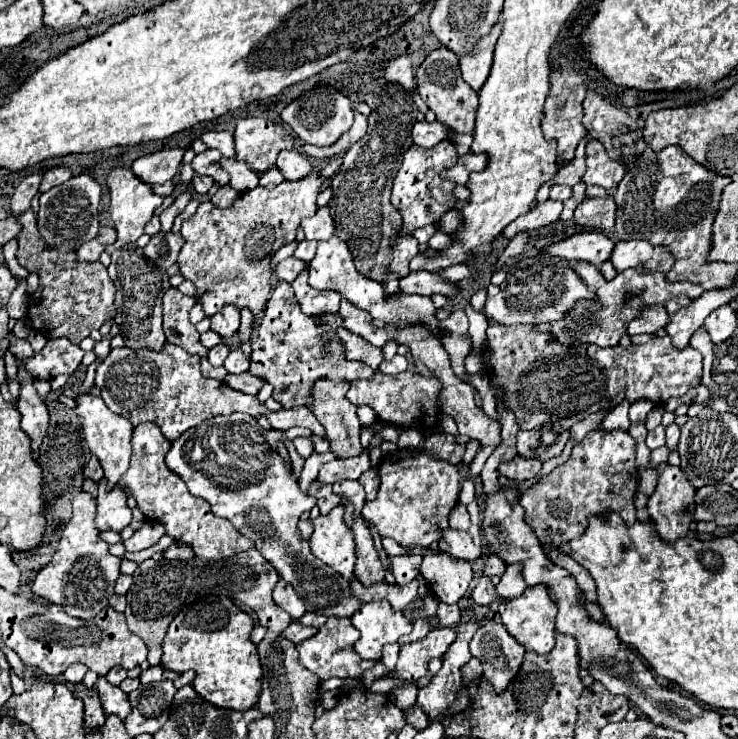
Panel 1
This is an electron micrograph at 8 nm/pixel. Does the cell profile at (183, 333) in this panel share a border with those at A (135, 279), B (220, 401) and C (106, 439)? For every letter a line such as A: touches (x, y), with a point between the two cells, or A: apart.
A: touches (162, 314)
B: touches (183, 349)
C: apart

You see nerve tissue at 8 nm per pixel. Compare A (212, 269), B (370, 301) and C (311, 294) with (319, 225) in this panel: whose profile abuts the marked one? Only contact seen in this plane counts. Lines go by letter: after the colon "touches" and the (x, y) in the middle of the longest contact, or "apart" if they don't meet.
A: touches (308, 217)
B: touches (327, 239)
C: apart

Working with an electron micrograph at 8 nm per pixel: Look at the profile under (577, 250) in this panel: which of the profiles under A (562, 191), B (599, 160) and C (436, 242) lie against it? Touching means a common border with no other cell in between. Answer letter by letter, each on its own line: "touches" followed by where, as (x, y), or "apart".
A: apart
B: apart
C: apart

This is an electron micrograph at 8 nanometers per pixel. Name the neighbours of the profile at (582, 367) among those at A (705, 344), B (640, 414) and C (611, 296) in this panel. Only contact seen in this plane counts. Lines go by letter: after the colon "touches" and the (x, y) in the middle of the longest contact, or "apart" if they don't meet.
A: touches (702, 360)
B: touches (642, 400)
C: touches (581, 343)

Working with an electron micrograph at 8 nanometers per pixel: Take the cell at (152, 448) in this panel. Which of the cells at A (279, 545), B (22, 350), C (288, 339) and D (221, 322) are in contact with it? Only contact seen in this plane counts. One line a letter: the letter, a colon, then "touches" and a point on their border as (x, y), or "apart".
A: touches (205, 499)
B: apart
C: apart
D: apart

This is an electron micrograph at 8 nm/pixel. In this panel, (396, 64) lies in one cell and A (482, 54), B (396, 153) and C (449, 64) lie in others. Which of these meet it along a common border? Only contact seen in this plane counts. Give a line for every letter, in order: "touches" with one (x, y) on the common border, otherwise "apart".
A: apart
B: touches (398, 85)
C: touches (414, 80)

